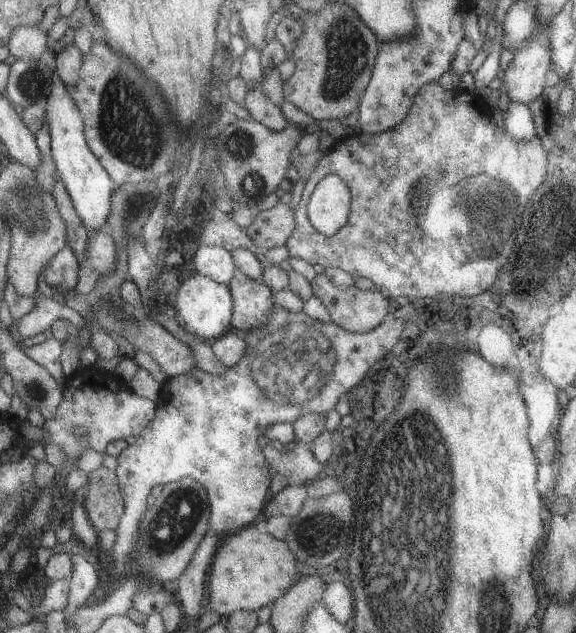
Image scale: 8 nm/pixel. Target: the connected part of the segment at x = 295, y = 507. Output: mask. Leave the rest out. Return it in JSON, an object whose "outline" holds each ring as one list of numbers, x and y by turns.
{"outline":[[286,486,278,494,268,498,268,502,264,504,260,522,270,516,288,516,288,518,296,516,302,504,306,502,306,488,308,486]]}

